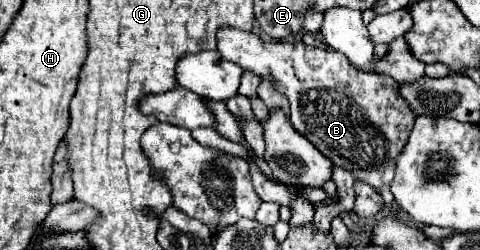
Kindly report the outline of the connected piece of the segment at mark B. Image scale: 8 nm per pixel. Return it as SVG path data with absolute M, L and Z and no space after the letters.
M222 28L218 36L218 52L222 58L238 64L242 70L250 70L260 78L270 76L272 86L282 92L290 102L290 122L292 126L310 140L326 158L330 158L336 166L350 170L352 176L360 182L370 184L372 188L390 186L396 172L396 158L404 150L404 144L414 126L414 112L410 104L400 96L400 84L390 76L364 72L354 68L344 54L334 50L320 50L316 46L308 46L300 42L264 42L260 36L252 32Z

